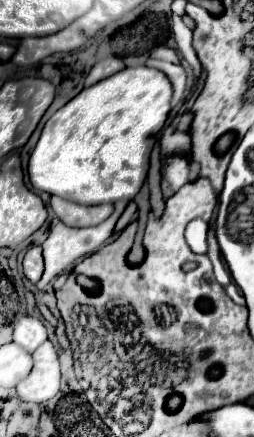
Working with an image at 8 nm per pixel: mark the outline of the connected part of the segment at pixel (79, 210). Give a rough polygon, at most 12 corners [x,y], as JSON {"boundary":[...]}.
{"boundary":[[62,197],[50,207],[68,227],[106,221],[112,205],[84,207]]}

